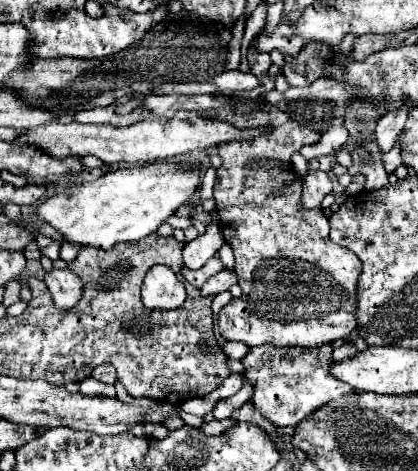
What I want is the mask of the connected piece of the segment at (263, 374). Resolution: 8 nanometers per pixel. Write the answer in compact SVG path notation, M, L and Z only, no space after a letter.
M330 343L318 347L274 347L258 345L250 347L242 359L244 377L252 383L250 403L274 425L298 425L306 415L314 413L320 405L352 395L354 389L334 379L330 371L332 347Z

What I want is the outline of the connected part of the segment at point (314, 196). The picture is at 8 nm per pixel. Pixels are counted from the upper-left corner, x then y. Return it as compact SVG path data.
M310 171L304 177L304 191L302 191L302 207L314 209L320 207L324 195L332 191L332 177L326 171Z

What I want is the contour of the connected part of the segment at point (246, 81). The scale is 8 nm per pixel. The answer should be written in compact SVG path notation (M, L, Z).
M226 71L216 77L216 89L226 91L226 89L254 89L258 87L258 79L254 79L252 73L240 73L236 71Z

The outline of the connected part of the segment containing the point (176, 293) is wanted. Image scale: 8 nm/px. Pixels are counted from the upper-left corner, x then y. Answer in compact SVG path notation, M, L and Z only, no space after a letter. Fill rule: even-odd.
M154 265L142 283L142 303L146 309L172 310L186 299L186 289L166 265Z

